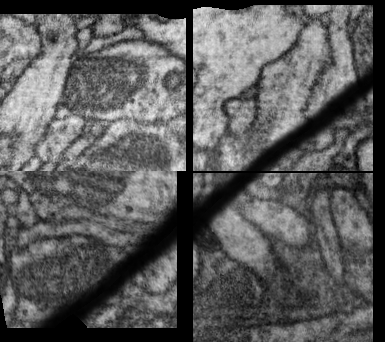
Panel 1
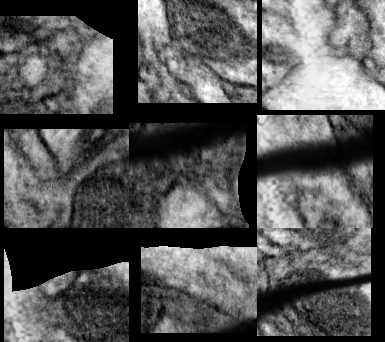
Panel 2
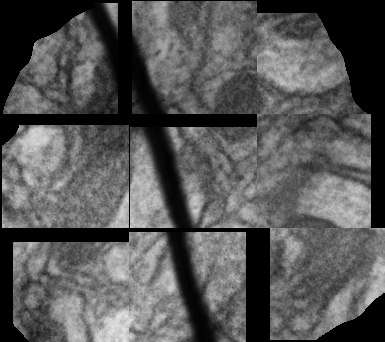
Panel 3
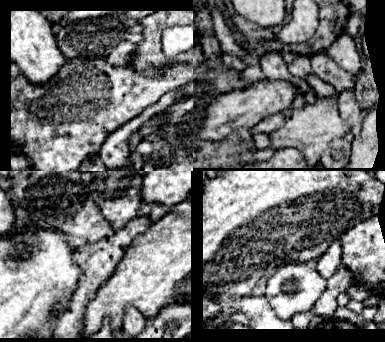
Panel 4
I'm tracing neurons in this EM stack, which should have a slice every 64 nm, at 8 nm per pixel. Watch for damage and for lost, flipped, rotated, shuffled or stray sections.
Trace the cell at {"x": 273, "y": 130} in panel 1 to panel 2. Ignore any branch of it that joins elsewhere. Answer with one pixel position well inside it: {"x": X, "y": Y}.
{"x": 15, "y": 198}

